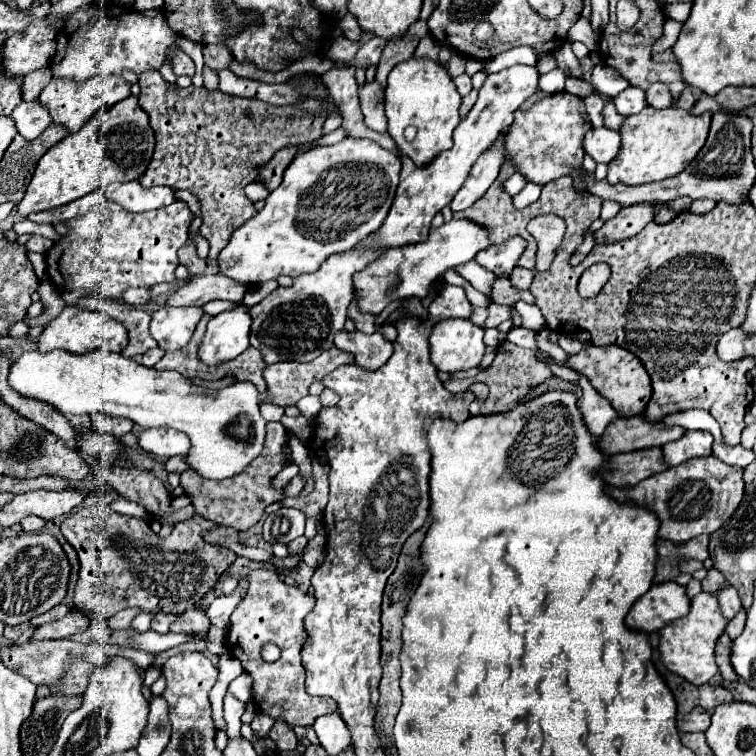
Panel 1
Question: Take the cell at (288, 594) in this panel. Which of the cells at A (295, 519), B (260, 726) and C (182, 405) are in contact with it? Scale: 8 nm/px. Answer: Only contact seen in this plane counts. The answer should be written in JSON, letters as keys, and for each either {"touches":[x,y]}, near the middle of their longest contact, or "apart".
{"A":"apart","B":{"touches":[267,715]},"C":"apart"}

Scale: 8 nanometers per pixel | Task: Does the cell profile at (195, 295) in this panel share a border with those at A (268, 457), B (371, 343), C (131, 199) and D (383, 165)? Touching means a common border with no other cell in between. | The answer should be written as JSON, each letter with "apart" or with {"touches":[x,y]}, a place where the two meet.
{"A":"apart","B":"apart","C":"apart","D":{"touches":[232,279]}}

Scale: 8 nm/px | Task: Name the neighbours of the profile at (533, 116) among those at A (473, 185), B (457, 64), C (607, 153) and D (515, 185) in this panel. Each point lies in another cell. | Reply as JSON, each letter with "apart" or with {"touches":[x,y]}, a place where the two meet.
{"A":{"touches":[503,148]},"B":"apart","C":{"touches":[583,139]},"D":{"touches":[521,176]}}

